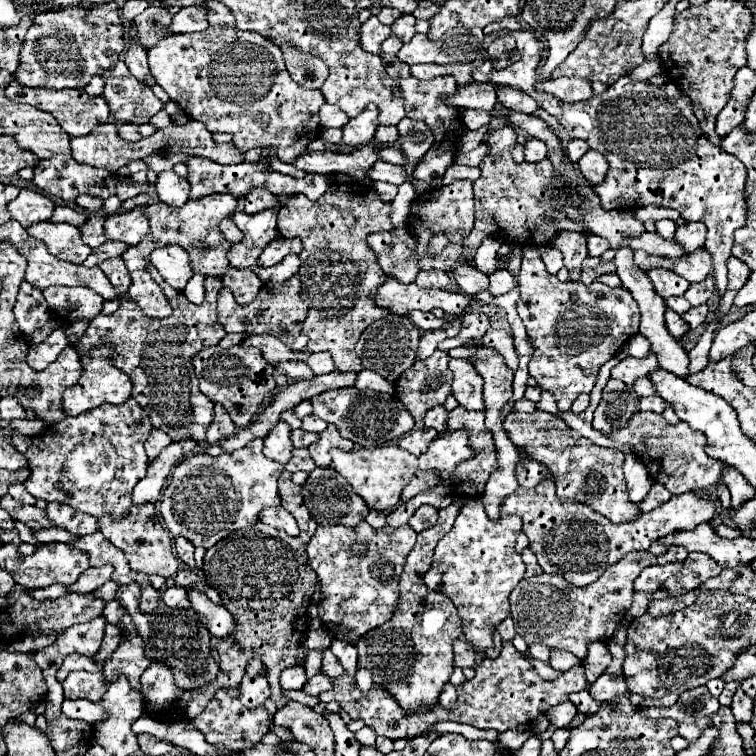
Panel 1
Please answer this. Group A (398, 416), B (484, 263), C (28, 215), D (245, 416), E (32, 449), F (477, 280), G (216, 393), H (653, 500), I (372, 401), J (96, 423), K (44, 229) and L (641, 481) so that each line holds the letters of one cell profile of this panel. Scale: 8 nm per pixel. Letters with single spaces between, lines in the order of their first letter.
A I
B
C
D G
E J
F
H
K
L

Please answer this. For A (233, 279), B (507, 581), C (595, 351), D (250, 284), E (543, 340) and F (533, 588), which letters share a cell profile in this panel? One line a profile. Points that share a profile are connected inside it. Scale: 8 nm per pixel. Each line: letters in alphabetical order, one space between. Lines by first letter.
A D
B
C E
F

